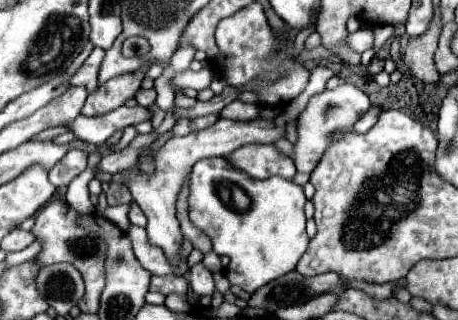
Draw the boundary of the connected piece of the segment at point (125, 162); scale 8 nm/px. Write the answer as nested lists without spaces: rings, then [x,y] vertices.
[[[137,135],[135,139],[133,139],[133,143],[129,145],[129,147],[125,147],[123,151],[119,151],[119,153],[111,153],[111,155],[105,155],[99,163],[97,163],[97,167],[95,167],[95,173],[99,173],[99,171],[107,171],[107,173],[117,173],[117,171],[123,171],[123,169],[129,169],[129,167],[133,167],[137,161],[137,149],[139,147],[145,147],[147,143],[151,145],[153,141],[155,141],[157,137],[153,137],[153,135]]]

